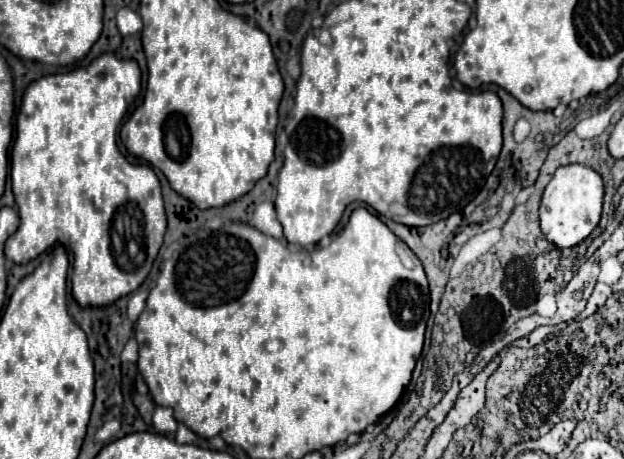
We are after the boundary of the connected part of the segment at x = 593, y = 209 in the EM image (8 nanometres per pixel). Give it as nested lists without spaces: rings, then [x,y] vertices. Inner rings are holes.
[[[577,163],[557,169],[553,179],[545,187],[541,209],[539,209],[541,231],[547,237],[547,241],[551,241],[553,245],[561,249],[583,243],[593,233],[593,229],[599,225],[603,195],[605,195],[603,177],[595,169],[577,165]]]

